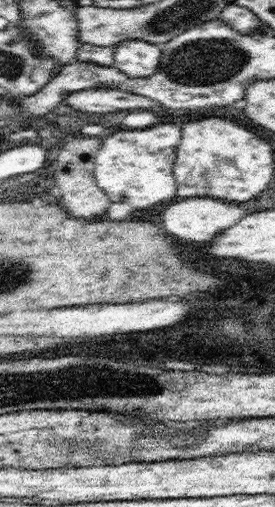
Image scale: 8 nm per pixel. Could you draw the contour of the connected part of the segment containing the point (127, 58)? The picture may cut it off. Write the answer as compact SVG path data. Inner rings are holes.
M124 40L114 46L114 64L128 78L152 76L160 66L162 51L146 40Z

